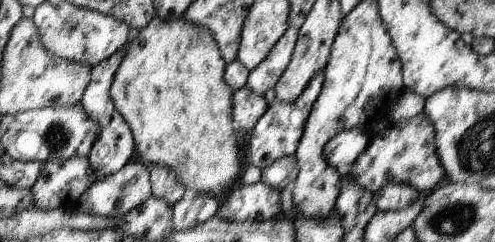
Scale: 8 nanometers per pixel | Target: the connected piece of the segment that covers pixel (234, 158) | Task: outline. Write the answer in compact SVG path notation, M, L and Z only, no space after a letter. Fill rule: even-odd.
M155 16L148 27L144 27L141 31L134 33L130 43L126 46L126 54L121 62L120 68L114 75L114 80L110 89L112 100L114 101L116 110L122 115L122 118L128 123L131 135L135 140L135 156L134 159L141 161L145 165L152 167L166 167L174 171L185 184L188 192L194 194L213 195L218 199L224 198L228 192L228 186L236 180L238 172L240 172L240 164L238 164L238 148L236 148L236 138L234 138L233 126L233 89L226 84L225 68L227 62L221 55L221 47L204 27L196 27L182 18L178 20L162 20Z

